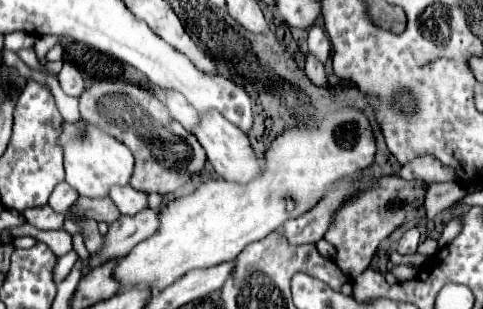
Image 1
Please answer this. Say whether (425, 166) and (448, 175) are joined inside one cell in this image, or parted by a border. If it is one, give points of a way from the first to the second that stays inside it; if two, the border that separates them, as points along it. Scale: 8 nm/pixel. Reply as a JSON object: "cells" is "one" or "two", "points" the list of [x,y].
{"cells":"one","points":[[437,170]]}

